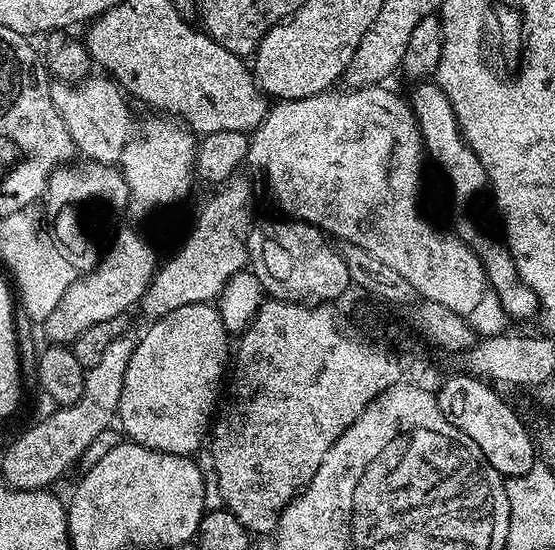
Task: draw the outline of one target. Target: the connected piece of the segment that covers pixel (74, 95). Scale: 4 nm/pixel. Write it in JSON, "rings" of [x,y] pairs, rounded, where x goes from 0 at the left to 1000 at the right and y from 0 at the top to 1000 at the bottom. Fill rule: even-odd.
{"rings":[[[159,140],[142,151],[90,149],[92,184],[99,184],[99,198],[128,242],[133,269],[144,280],[148,275],[155,291],[211,300],[222,271],[241,251],[243,224],[240,231],[240,209],[225,189],[227,175],[218,160],[202,142],[180,142]]]}

